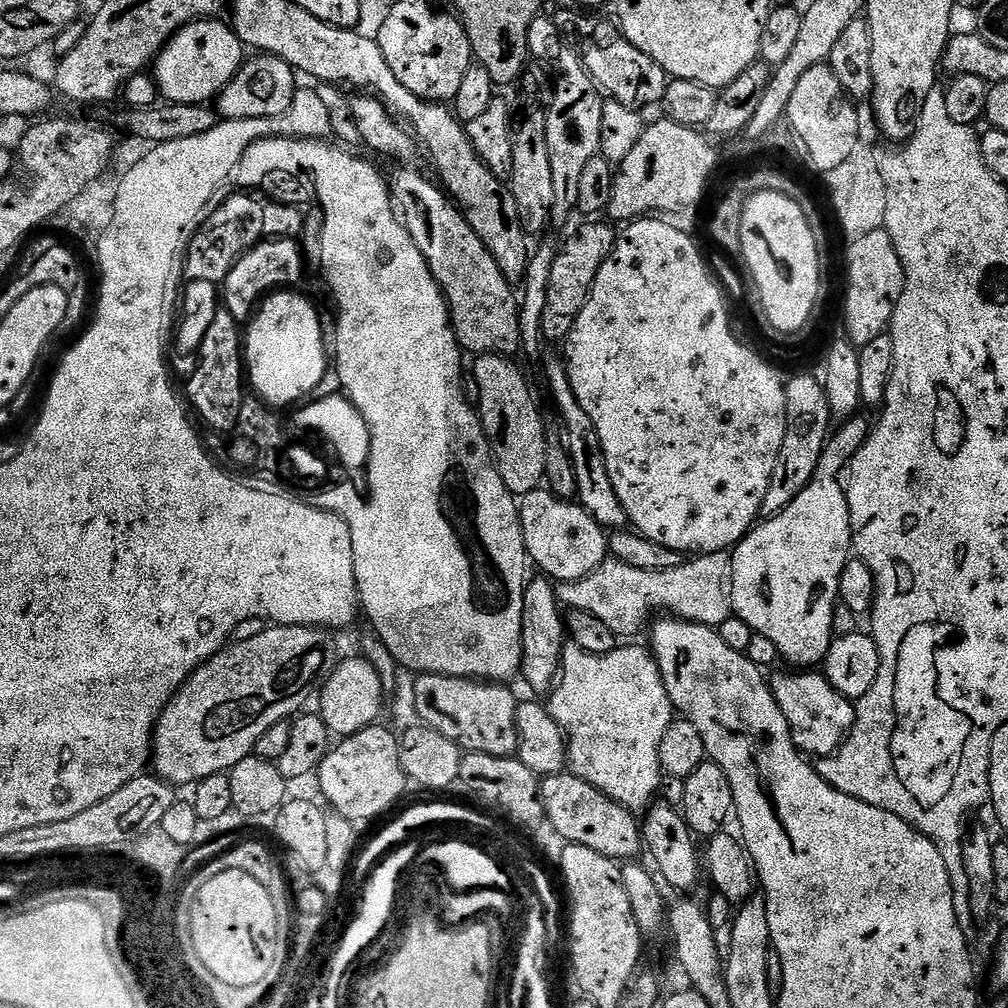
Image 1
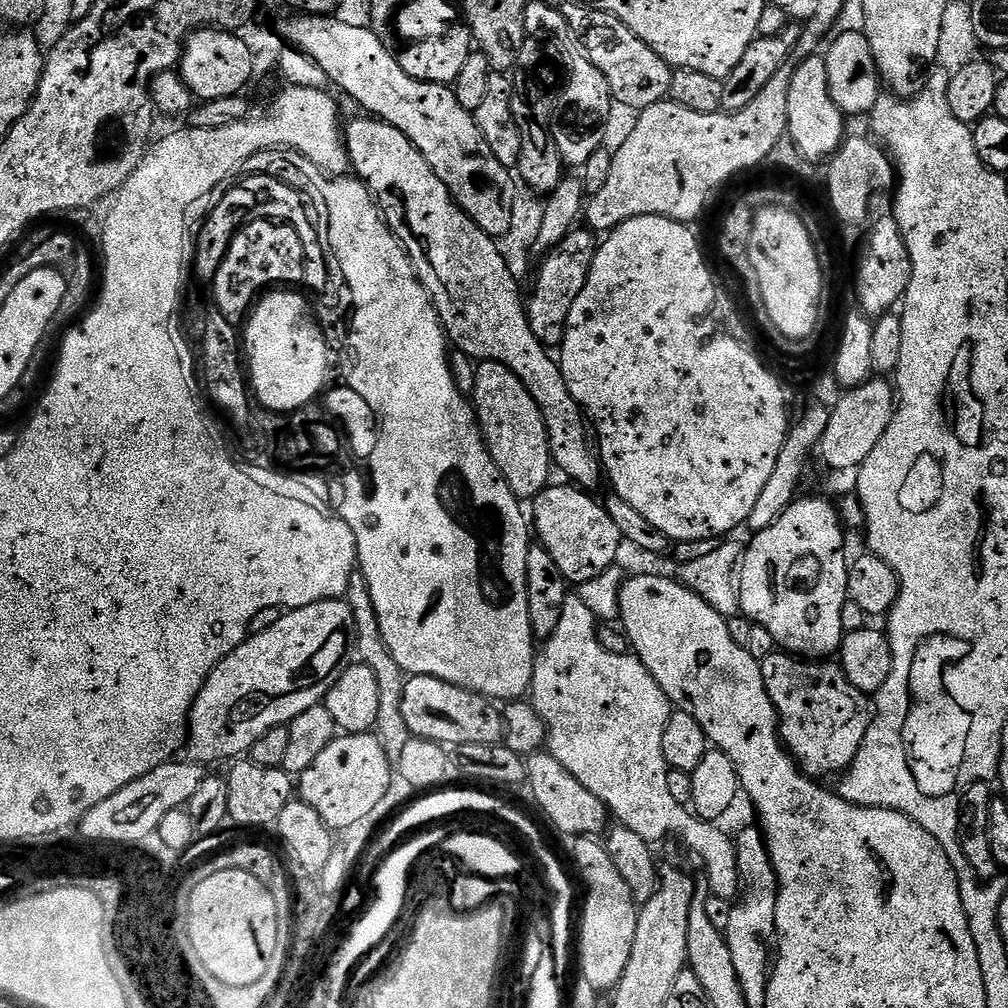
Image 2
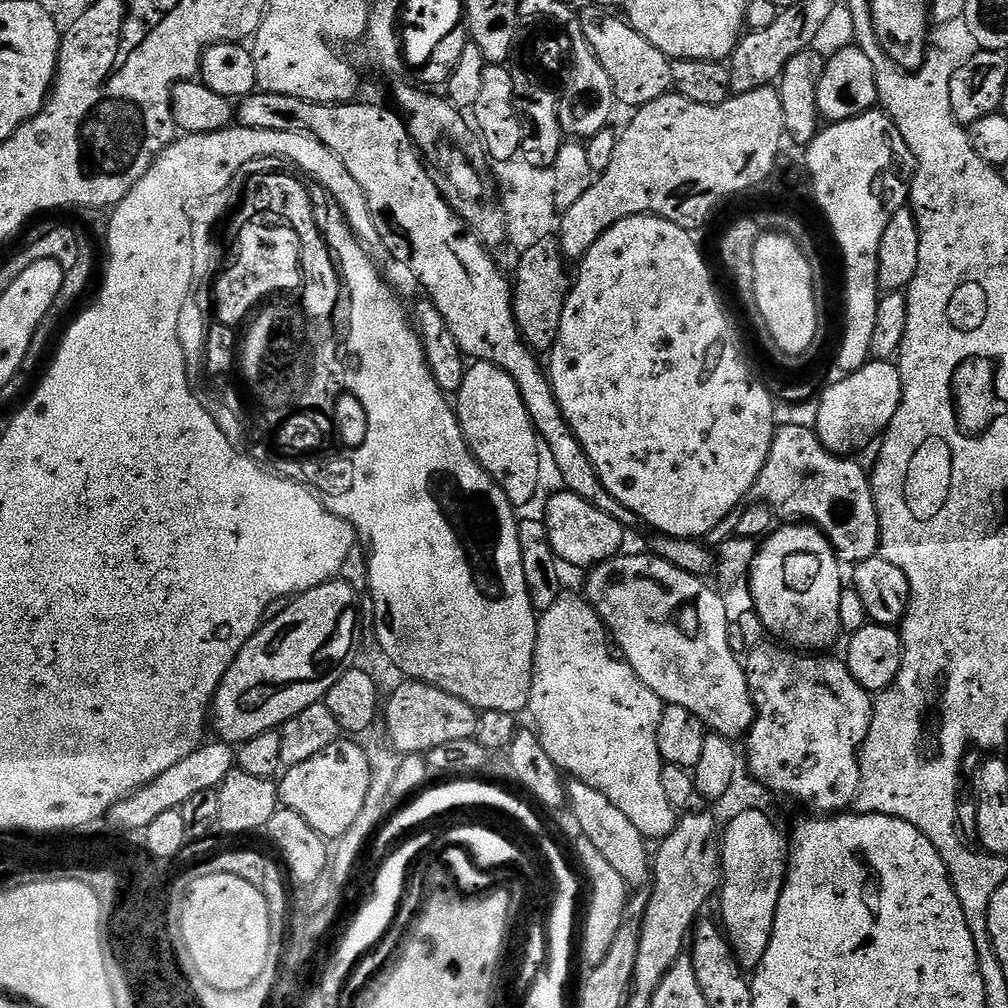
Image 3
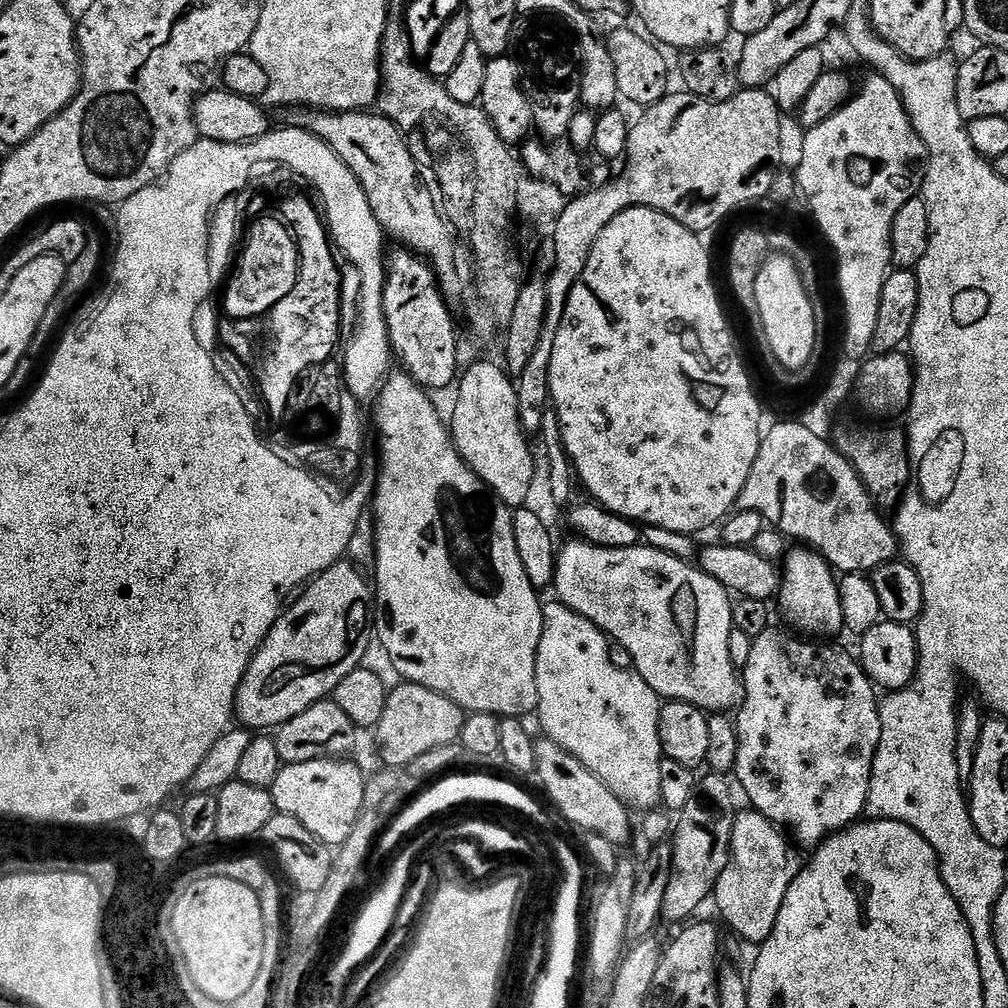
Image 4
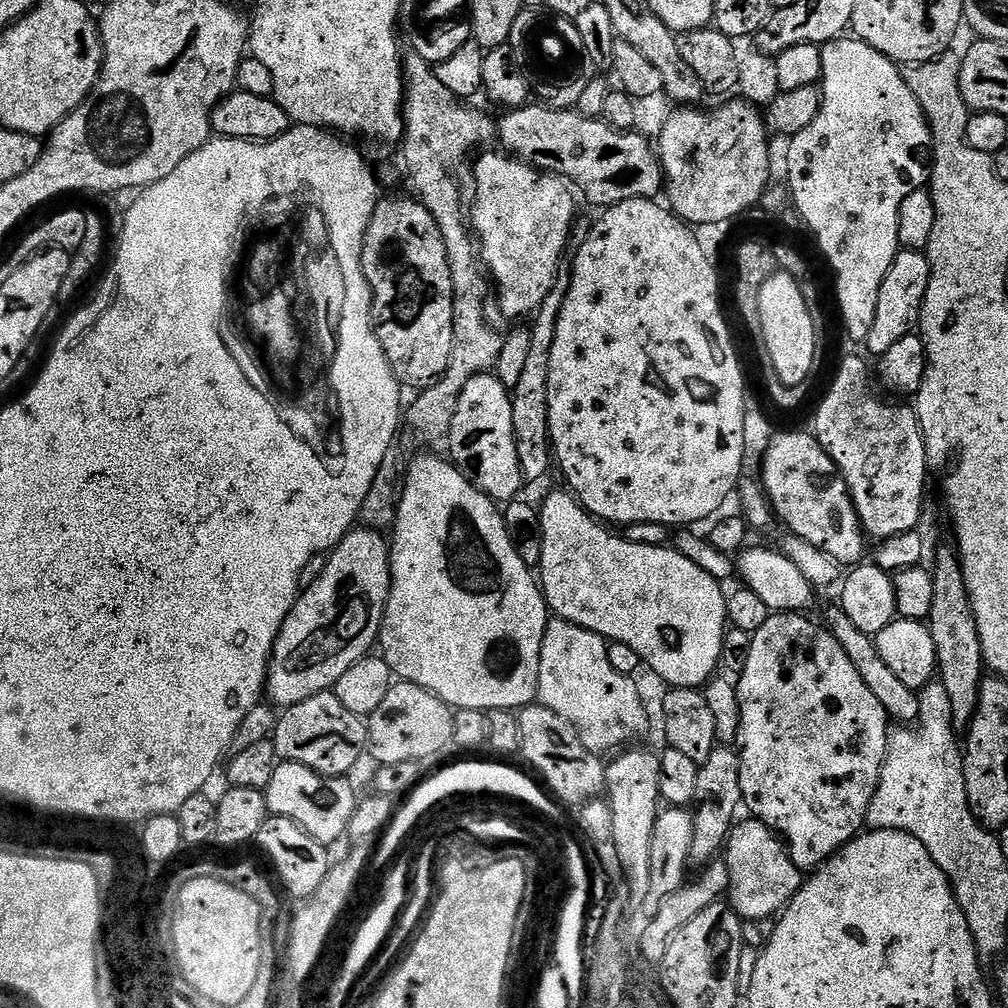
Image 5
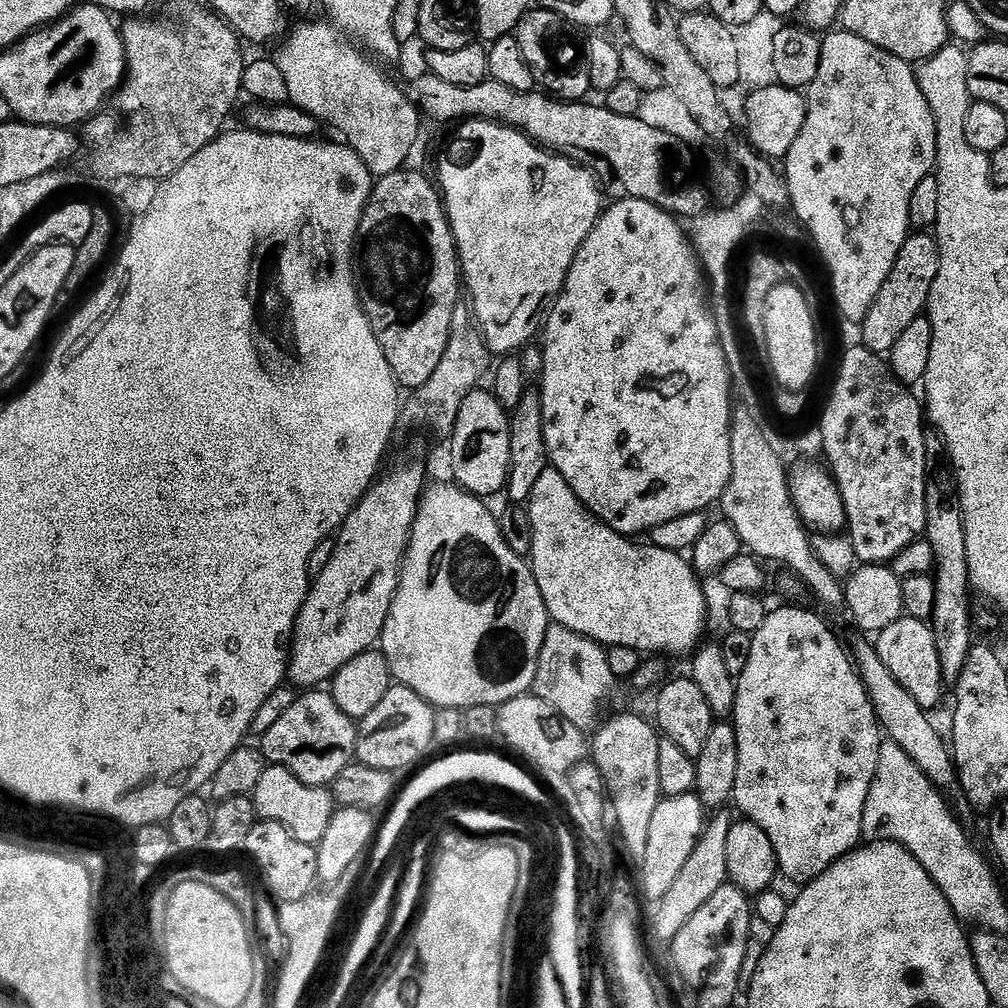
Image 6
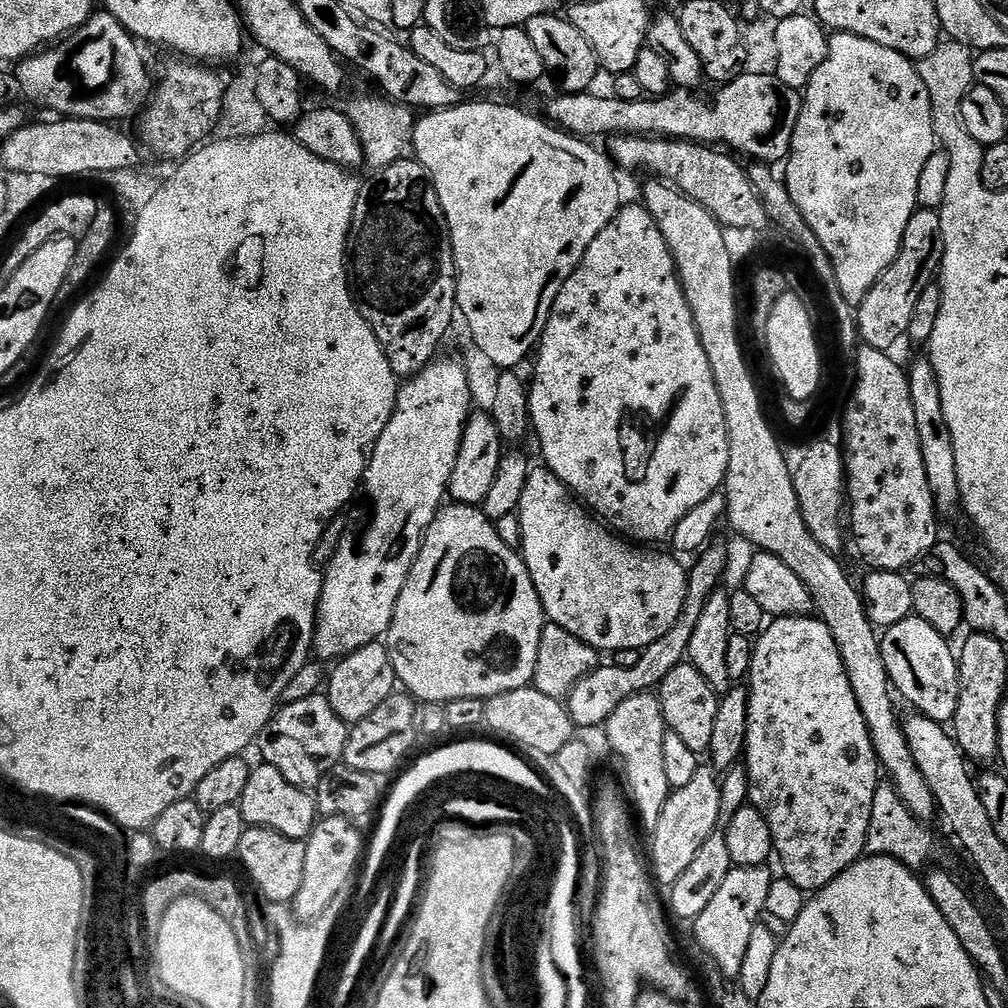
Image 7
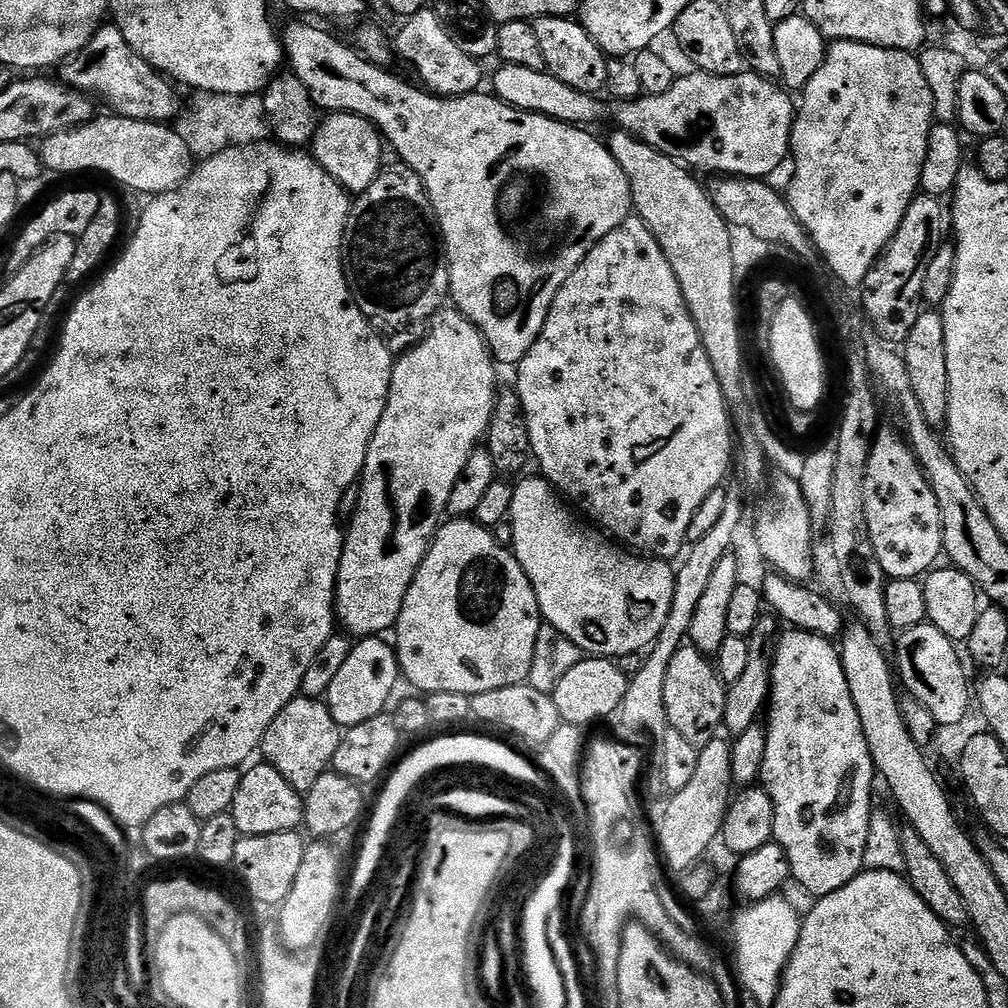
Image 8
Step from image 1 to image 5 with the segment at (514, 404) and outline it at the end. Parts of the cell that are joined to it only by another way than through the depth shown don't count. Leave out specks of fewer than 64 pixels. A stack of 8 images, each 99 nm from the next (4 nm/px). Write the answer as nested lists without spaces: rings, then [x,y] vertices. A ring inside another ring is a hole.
[[[483,374],[470,378],[462,387],[457,399],[457,409],[454,410],[453,424],[446,437],[446,445],[452,451],[451,463],[480,492],[485,492],[490,499],[497,502],[509,502],[521,495],[524,475],[520,472],[518,462],[518,446],[514,442],[514,410],[510,390],[494,374]]]

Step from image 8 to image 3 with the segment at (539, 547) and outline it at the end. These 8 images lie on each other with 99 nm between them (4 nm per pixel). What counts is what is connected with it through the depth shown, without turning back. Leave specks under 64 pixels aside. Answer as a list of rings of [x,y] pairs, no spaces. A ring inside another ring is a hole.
[[[621,554],[591,569],[587,573],[588,603],[600,615],[618,652],[620,647],[619,655],[631,666],[634,674],[638,674],[638,678],[642,678],[642,682],[646,682],[646,686],[658,694],[665,705],[686,706],[690,714],[703,722],[705,729],[717,736],[743,737],[756,719],[756,707],[752,701],[745,665],[738,653],[730,650],[730,616],[723,598],[701,577],[670,566],[670,562],[661,556],[647,555]]]

